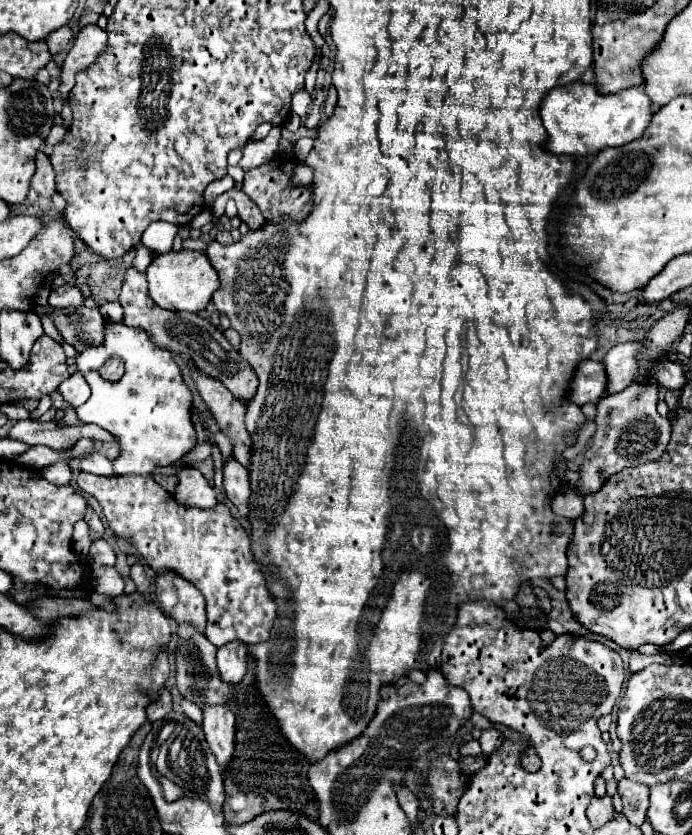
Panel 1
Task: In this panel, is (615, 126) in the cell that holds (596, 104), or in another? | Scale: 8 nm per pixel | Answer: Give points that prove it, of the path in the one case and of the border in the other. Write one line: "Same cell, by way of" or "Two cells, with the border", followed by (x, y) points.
Same cell, by way of (613, 109)

